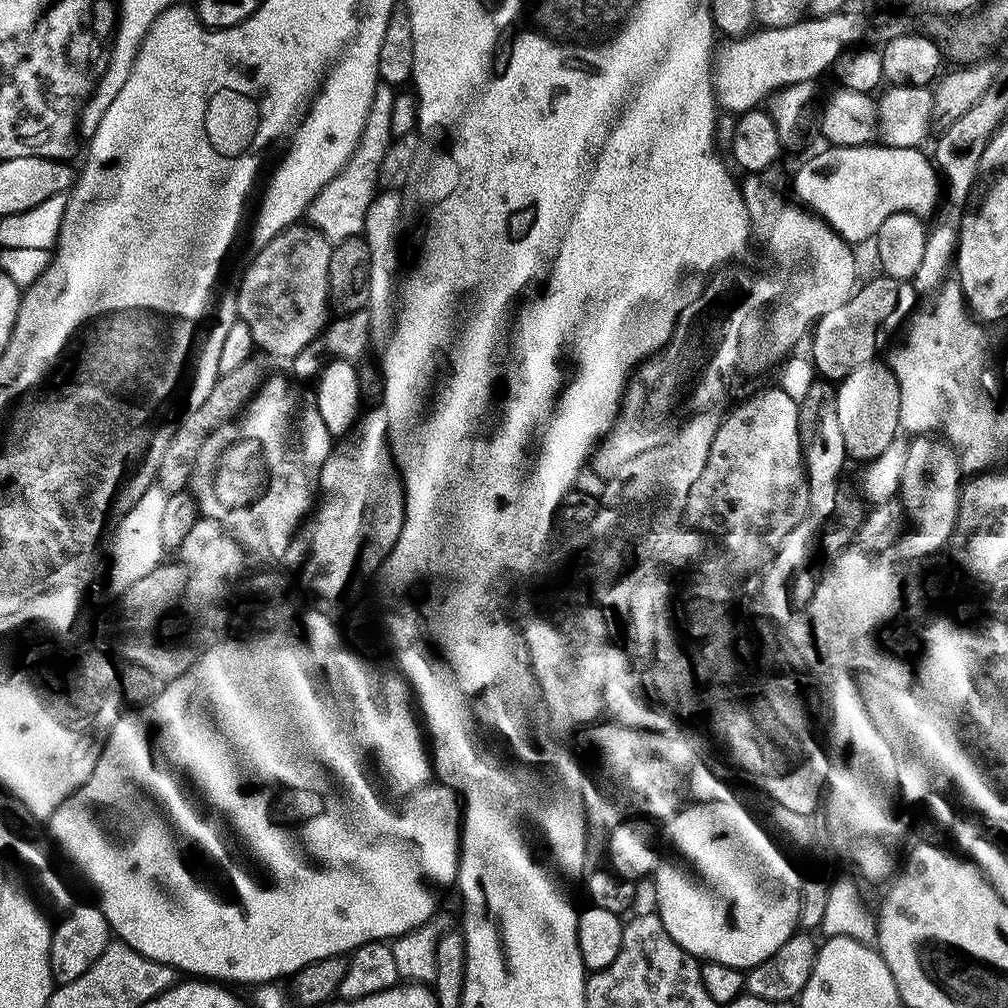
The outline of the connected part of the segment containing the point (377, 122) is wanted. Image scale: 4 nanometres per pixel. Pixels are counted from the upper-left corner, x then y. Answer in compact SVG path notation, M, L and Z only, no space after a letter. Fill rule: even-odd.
M377 83L374 98L370 102L370 114L366 114L366 126L362 130L354 154L348 159L348 165L344 167L343 172L332 180L318 202L310 209L310 220L312 216L313 222L316 223L313 224L315 229L330 237L333 242L363 237L360 235L363 234L364 227L368 224L368 216L370 220L370 213L378 199L382 160L386 158L386 152L390 150L394 139L390 114L394 111L395 97L393 85Z

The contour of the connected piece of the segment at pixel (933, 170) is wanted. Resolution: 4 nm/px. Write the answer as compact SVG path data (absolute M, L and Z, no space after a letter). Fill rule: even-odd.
M885 144L840 148L828 146L825 149L797 172L794 188L801 200L799 203L829 223L848 243L859 244L868 239L871 241L877 237L886 219L897 212L909 212L928 218L937 211L942 196L942 182L933 159L929 155L927 157L923 149L890 147Z

